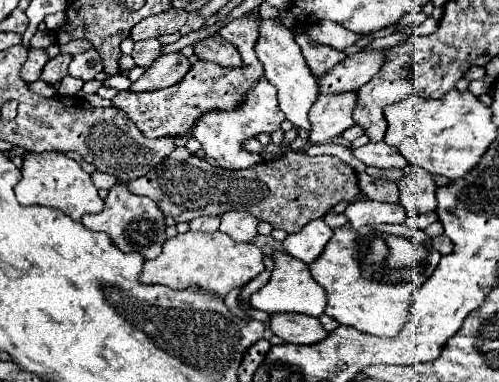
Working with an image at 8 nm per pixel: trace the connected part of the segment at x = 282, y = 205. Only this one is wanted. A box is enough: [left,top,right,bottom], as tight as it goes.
[128,151,360,233]

